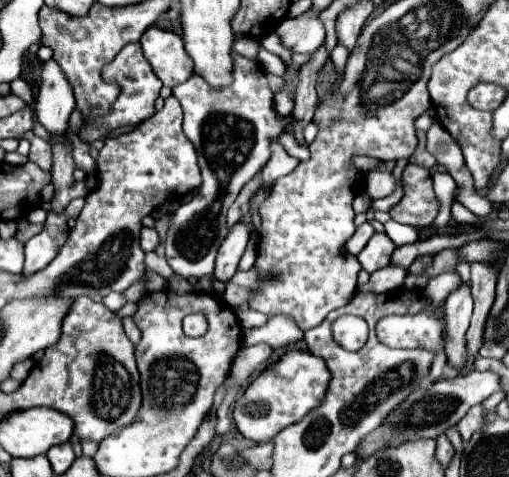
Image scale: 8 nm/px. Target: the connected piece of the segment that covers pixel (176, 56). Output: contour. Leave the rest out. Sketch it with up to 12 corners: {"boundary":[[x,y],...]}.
{"boundary":[[153,25],[145,59],[165,87],[193,75],[179,35]]}

